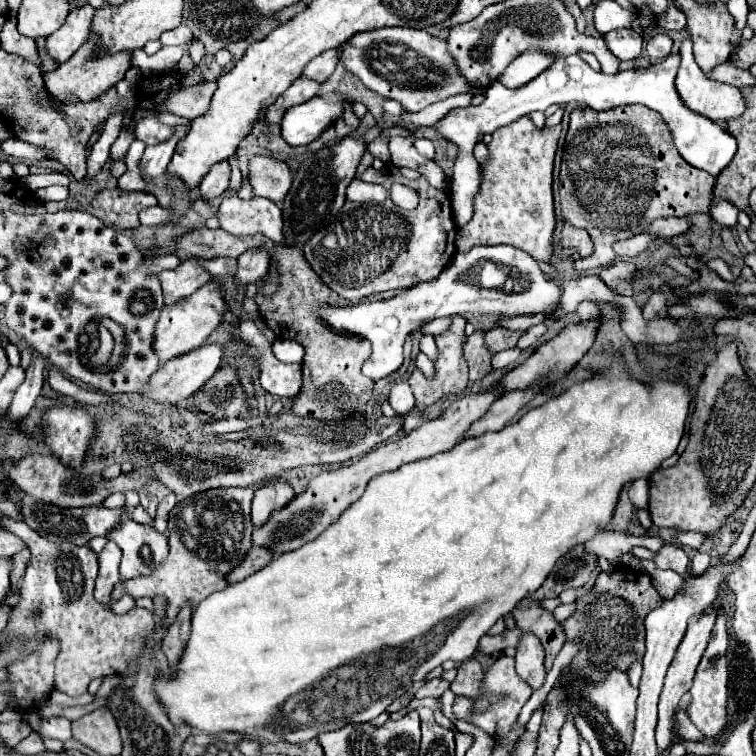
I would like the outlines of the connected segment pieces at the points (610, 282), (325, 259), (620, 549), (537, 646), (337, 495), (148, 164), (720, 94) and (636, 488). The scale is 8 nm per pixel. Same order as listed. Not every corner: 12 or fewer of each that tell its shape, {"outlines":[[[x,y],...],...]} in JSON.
{"outlines":[[[614,262],[600,272],[608,288],[632,296],[632,262]],[[392,164],[362,180],[420,194],[346,202],[304,244],[352,302],[438,278],[456,254],[448,192]],[[602,530],[584,544],[588,554],[616,562],[632,546],[658,552],[658,536]],[[530,632],[518,642],[516,672],[534,690],[544,684],[544,648]],[[504,392],[466,394],[356,464],[322,472],[254,546],[316,540],[374,476],[452,450]],[[188,124],[174,126],[172,138],[146,148],[140,160],[144,180],[168,168]],[[680,48],[676,88],[690,110],[716,120],[738,118],[740,88],[706,78]],[[638,480],[628,488],[636,510],[648,508],[648,480]]]}

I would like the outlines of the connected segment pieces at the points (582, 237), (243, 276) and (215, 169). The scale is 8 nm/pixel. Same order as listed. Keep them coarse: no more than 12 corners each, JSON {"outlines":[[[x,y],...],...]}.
{"outlines":[[[564,226],[560,246],[580,256],[594,252],[592,238],[582,228]],[[246,250],[238,258],[236,286],[252,284],[268,272],[270,252]],[[230,164],[212,166],[200,194],[212,202],[230,186]]]}

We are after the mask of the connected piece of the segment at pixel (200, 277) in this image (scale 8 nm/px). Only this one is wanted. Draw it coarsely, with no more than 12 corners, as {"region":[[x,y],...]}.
{"region":[[196,260],[158,274],[164,302],[194,294],[212,274]]}

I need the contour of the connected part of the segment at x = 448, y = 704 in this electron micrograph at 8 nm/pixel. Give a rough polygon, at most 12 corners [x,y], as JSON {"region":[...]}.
{"region":[[447,689],[440,697],[441,710],[453,719],[452,706],[455,695]]}

